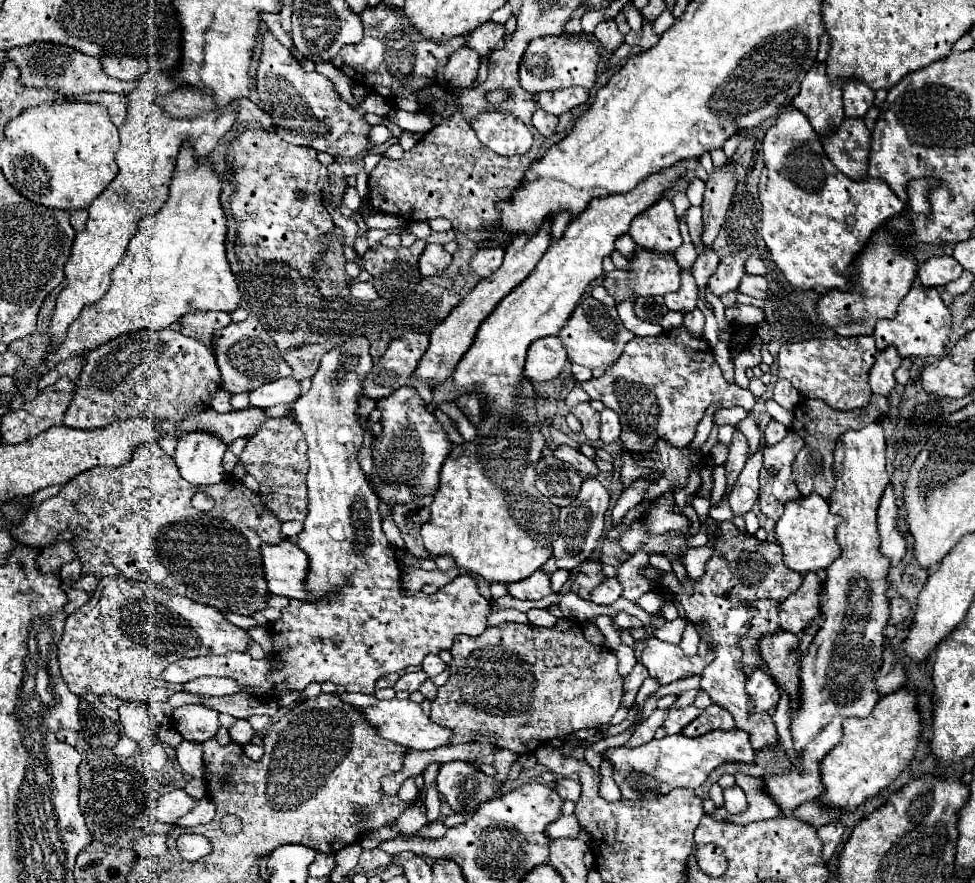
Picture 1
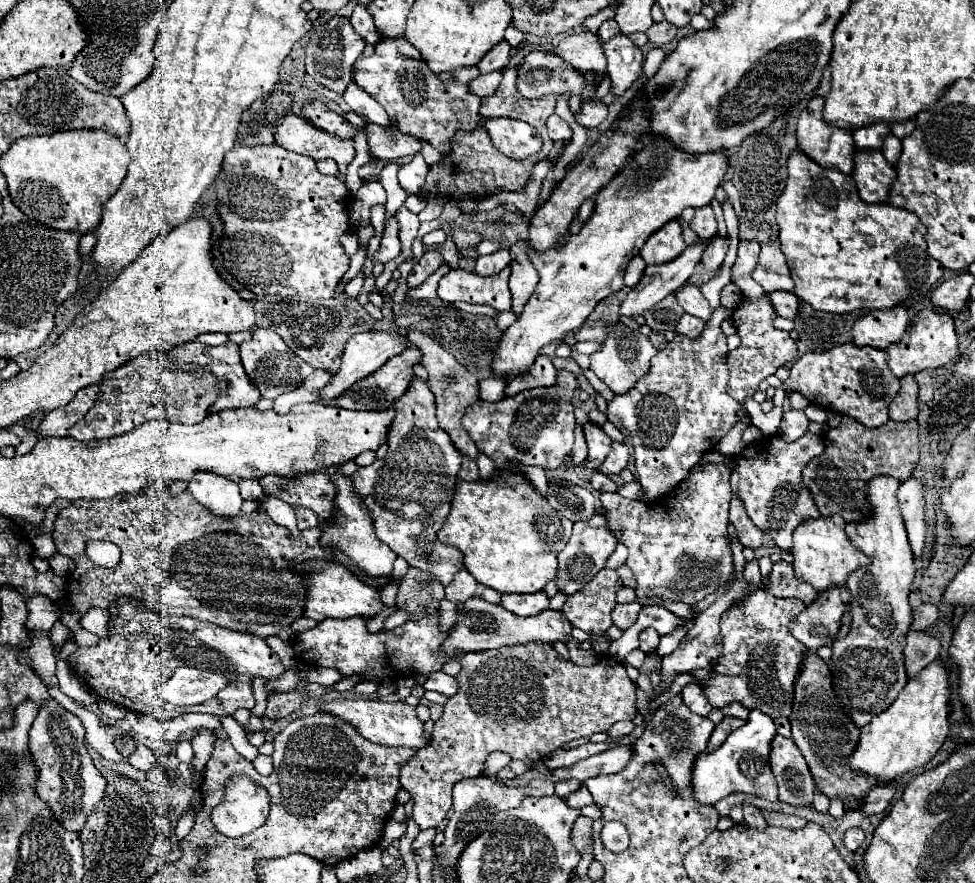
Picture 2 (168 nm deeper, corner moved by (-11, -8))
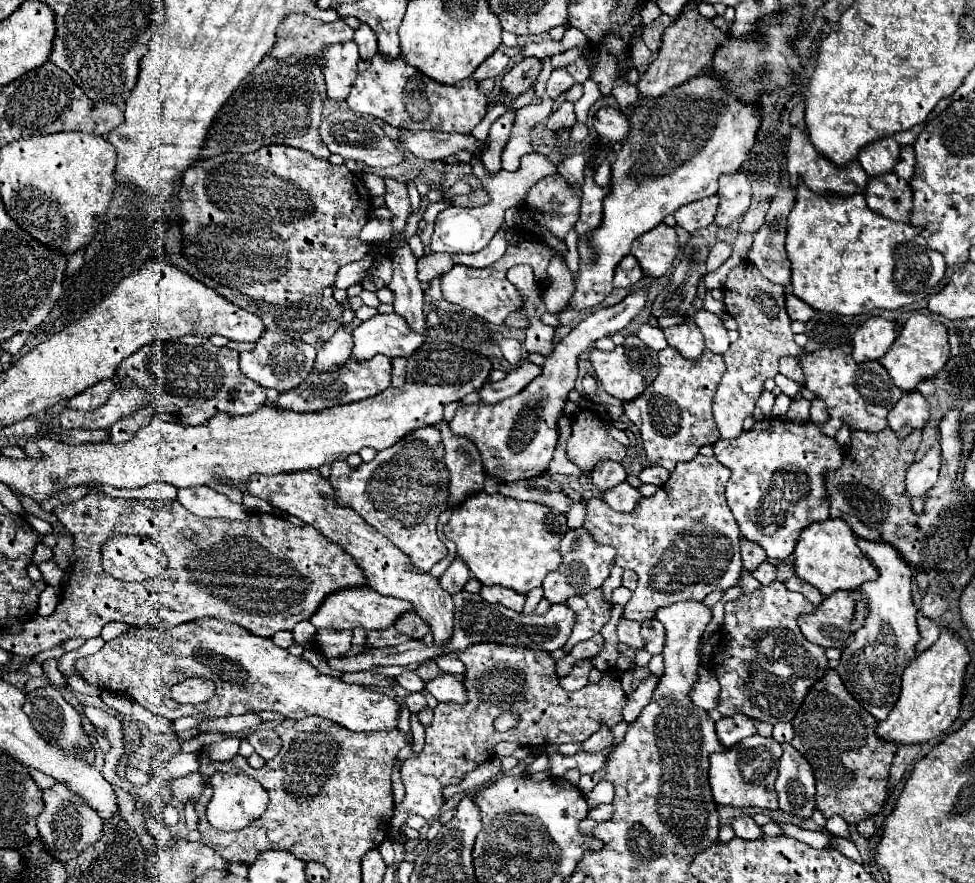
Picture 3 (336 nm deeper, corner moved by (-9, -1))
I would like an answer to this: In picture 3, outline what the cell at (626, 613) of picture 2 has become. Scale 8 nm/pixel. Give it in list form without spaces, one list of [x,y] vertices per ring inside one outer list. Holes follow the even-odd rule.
[[[623,615],[617,621],[617,637],[619,637],[619,641],[631,645],[633,649],[643,647],[643,639],[639,637],[639,629],[641,629],[641,623],[637,623],[633,619],[627,619]]]

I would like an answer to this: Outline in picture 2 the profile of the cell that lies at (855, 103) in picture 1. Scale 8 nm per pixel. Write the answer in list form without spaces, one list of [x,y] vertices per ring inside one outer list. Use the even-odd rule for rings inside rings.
[[[879,122],[855,130],[853,140],[859,150],[881,150],[881,138],[885,138],[885,134],[889,134],[889,126],[885,126],[885,122]]]

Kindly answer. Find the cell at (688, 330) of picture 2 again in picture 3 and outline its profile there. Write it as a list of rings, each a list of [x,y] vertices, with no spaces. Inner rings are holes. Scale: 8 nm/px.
[[[685,317],[683,323],[673,325],[663,329],[665,339],[671,347],[679,349],[681,355],[685,355],[687,359],[695,359],[699,357],[699,353],[703,351],[703,335],[699,331],[699,327],[693,323],[691,317]]]

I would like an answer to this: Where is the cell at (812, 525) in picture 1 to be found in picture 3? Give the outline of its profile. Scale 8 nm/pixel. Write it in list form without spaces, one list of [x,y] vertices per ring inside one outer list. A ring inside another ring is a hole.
[[[827,519],[823,523],[811,523],[805,527],[799,535],[799,541],[793,551],[793,565],[795,573],[817,587],[823,595],[831,595],[839,589],[851,591],[859,589],[861,583],[877,579],[877,569],[871,565],[871,561],[857,549],[855,533],[843,519]]]

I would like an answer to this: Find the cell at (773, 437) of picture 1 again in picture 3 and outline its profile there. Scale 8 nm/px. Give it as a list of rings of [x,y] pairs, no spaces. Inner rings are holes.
[[[795,399],[791,401],[791,407],[787,411],[787,419],[793,423],[807,423],[809,421],[809,401],[807,399]]]

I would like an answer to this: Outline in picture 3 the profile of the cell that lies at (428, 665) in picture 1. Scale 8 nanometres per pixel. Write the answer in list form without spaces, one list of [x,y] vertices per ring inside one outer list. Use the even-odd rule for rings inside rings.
[[[441,673],[435,679],[427,681],[425,689],[437,699],[437,701],[453,701],[453,703],[465,703],[465,687],[463,683],[451,675]]]

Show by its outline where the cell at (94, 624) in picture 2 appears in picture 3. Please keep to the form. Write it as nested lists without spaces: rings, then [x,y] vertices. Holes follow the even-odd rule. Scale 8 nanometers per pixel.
[[[111,621],[111,623],[107,623],[107,625],[103,625],[103,629],[101,629],[101,639],[103,641],[109,641],[109,639],[113,639],[113,637],[117,637],[119,633],[125,633],[129,629],[129,625],[127,623],[119,623],[119,621]]]

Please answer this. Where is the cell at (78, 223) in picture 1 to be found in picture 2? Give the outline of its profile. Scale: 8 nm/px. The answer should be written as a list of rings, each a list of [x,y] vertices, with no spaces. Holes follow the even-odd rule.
[[[93,232],[81,236],[81,242],[79,242],[79,254],[81,254],[83,258],[91,254],[91,250],[93,250],[93,246],[95,246],[95,240],[97,240],[97,238],[95,238]]]

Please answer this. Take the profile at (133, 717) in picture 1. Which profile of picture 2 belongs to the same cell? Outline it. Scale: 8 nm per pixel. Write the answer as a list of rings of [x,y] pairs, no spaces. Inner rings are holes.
[[[137,746],[135,752],[129,756],[129,764],[133,768],[137,768],[137,770],[147,772],[155,764],[155,756],[153,756],[153,752],[147,746]]]

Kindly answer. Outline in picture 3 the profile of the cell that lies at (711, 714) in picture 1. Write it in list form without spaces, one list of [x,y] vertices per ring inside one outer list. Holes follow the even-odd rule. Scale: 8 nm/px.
[[[735,713],[731,717],[723,717],[723,719],[719,719],[715,723],[715,727],[717,727],[717,737],[719,737],[723,747],[733,747],[741,739],[757,733],[753,721],[743,713]]]

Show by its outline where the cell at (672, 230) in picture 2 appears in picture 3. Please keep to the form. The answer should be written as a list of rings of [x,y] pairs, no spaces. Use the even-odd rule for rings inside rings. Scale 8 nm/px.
[[[665,223],[637,237],[631,247],[631,255],[637,257],[641,269],[649,277],[665,275],[671,269],[677,253],[679,253],[677,233],[673,227]]]

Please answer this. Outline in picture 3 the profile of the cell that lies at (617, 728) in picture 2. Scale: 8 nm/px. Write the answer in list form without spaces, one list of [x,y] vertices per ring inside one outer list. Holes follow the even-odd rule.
[[[601,725],[599,731],[595,731],[585,743],[583,743],[583,751],[597,751],[597,749],[603,749],[607,745],[611,745],[613,741],[613,733],[607,725]]]

